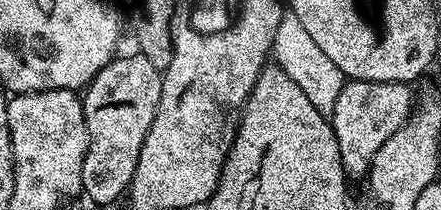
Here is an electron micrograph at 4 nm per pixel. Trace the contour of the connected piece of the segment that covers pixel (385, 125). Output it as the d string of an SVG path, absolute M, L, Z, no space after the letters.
M344 81L341 96L337 96L337 104L329 116L331 127L339 141L339 151L344 171L348 175L366 175L371 167L373 156L401 124L413 109L413 90L405 82L356 82Z

